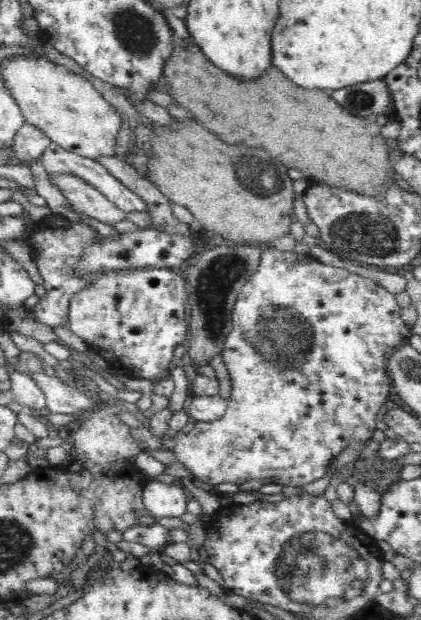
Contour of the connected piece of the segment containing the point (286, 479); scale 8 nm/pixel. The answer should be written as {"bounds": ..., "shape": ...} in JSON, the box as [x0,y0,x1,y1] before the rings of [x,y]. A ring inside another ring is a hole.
{"bounds":[174,246,401,486],"shape":[[[268,246],[260,254],[256,272],[248,278],[242,286],[233,308],[233,327],[225,342],[223,362],[228,367],[232,379],[232,392],[227,401],[227,409],[220,420],[212,422],[195,421],[190,432],[180,435],[174,440],[174,455],[195,479],[210,485],[233,482],[244,484],[254,478],[275,478],[274,483],[280,486],[306,486],[318,478],[322,478],[330,462],[344,450],[344,444],[366,443],[371,440],[376,430],[376,420],[382,415],[384,402],[391,396],[391,379],[388,378],[388,354],[401,345],[400,334],[400,306],[394,294],[371,279],[348,272],[344,268],[336,268],[317,261],[311,254],[302,254],[295,251],[282,252]]]}

